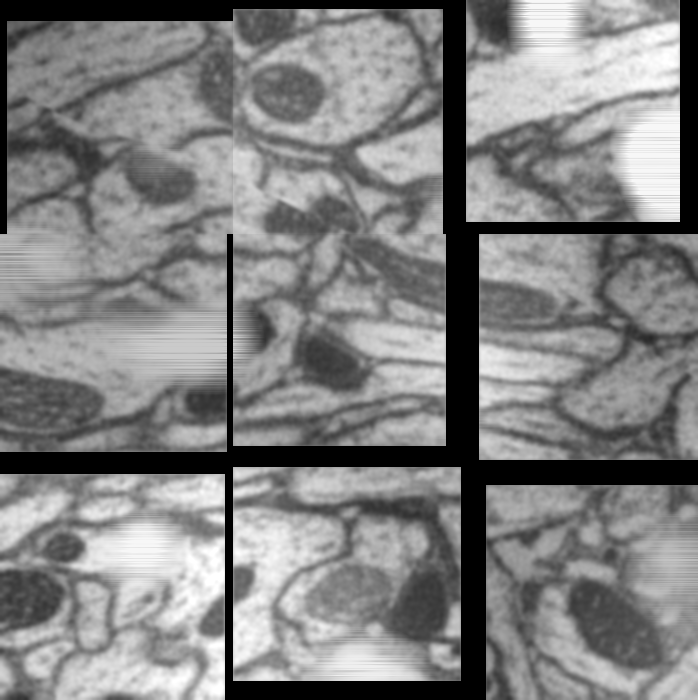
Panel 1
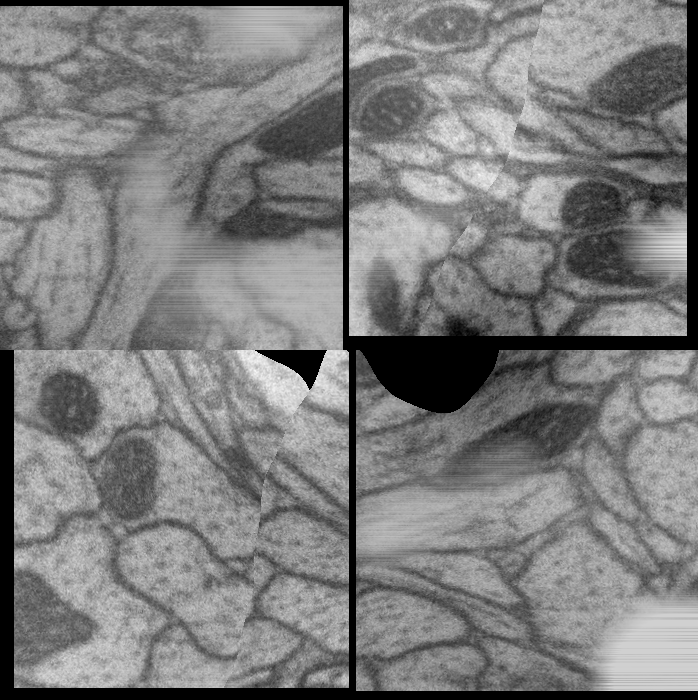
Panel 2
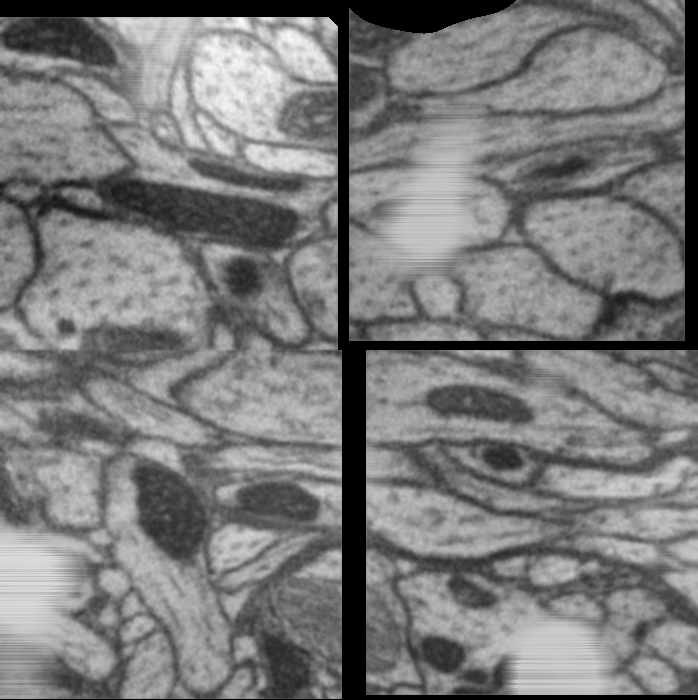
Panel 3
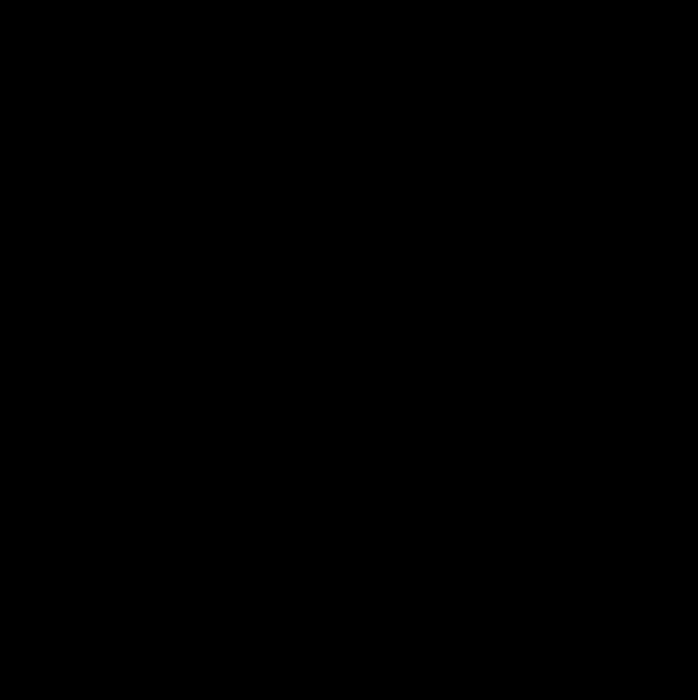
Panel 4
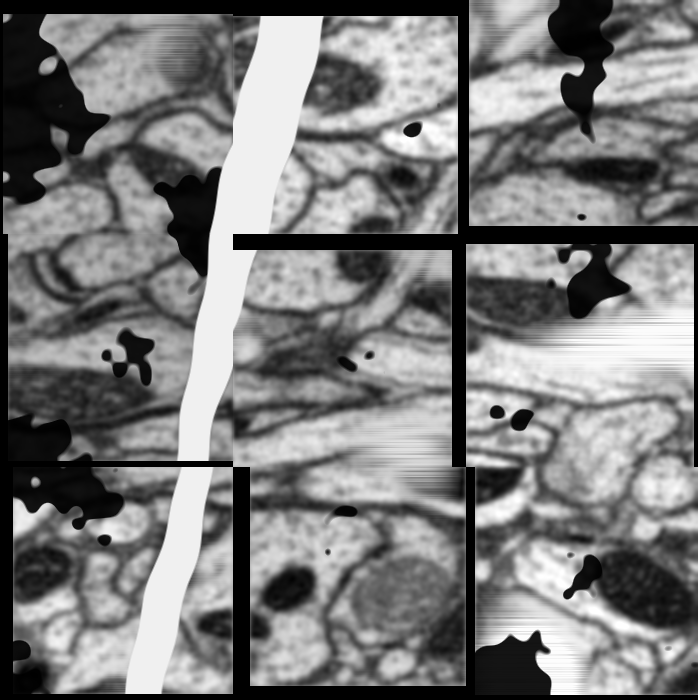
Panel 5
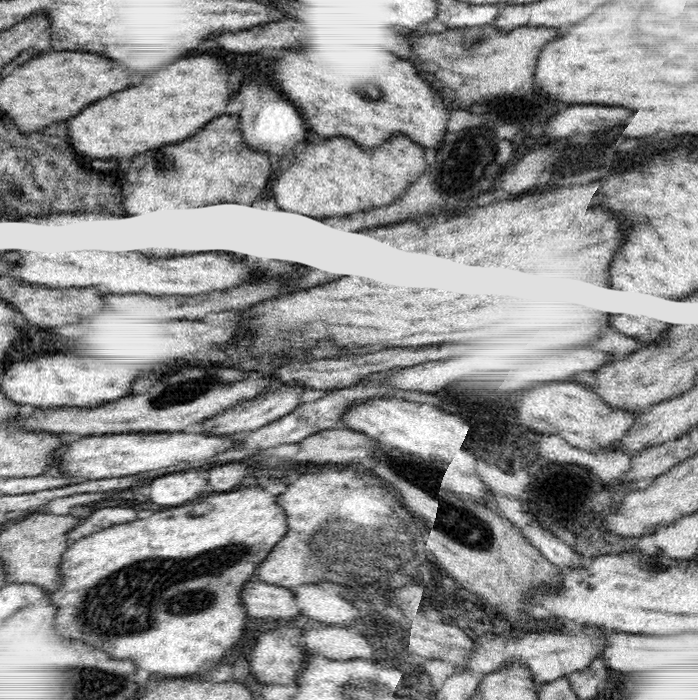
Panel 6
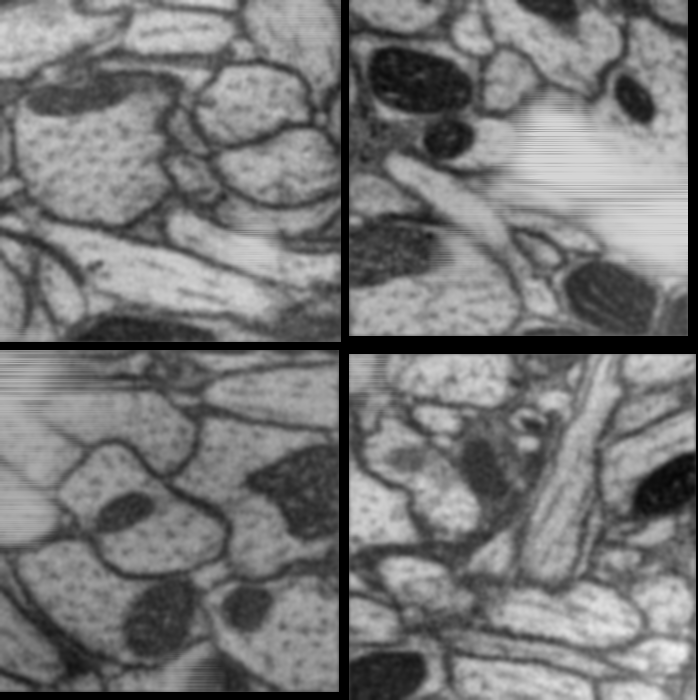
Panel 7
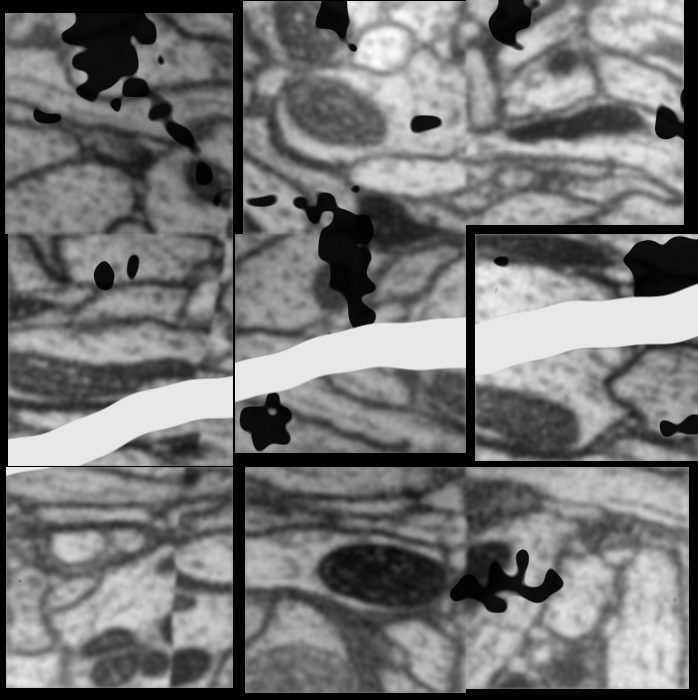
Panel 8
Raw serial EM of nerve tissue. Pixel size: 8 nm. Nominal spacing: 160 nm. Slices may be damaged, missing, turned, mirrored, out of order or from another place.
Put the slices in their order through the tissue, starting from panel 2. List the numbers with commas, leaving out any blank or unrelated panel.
2, 7, 1, 5, 8, 3, 6

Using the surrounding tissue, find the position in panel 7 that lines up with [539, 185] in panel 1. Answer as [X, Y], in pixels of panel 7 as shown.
[173, 201]

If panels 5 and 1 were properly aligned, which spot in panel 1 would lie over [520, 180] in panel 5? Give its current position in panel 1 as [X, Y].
[472, 206]

